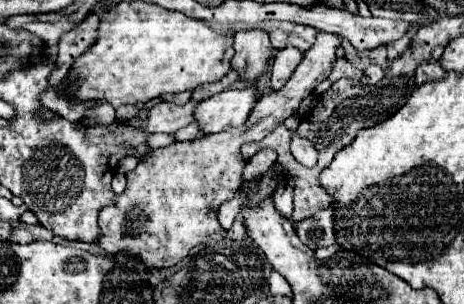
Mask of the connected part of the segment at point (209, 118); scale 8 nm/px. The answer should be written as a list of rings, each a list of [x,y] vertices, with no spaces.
[[[251,87],[227,89],[219,95],[201,101],[197,105],[197,113],[193,113],[201,129],[201,137],[243,125],[251,109],[255,107],[255,101],[257,101],[257,91]]]

